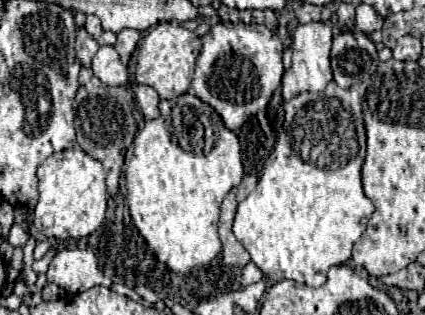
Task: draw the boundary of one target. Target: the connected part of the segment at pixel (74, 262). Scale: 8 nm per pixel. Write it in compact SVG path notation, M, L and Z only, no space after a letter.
M63 248L49 264L47 280L69 292L89 290L93 286L110 287L111 281L106 278L97 266L95 254L79 248Z

